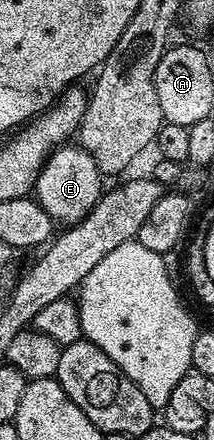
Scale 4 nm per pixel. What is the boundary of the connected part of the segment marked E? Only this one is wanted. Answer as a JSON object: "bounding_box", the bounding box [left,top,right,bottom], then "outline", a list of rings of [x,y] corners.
{"bounding_box":[34,145,106,225],"outline":[[[65,145],[57,147],[44,160],[42,169],[37,173],[34,198],[42,205],[42,209],[46,209],[46,213],[50,213],[54,221],[60,222],[61,219],[61,224],[71,225],[85,219],[90,209],[94,209],[94,205],[106,190],[106,184],[103,182],[105,183],[105,180],[98,165],[87,149],[79,145]]]}

